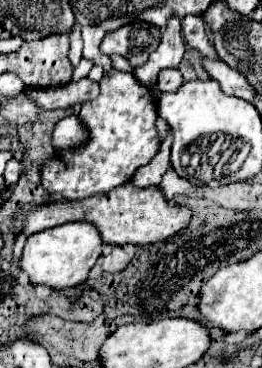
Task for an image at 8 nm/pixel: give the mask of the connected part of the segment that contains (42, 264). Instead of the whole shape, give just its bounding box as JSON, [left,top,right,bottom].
[21,223,103,291]

